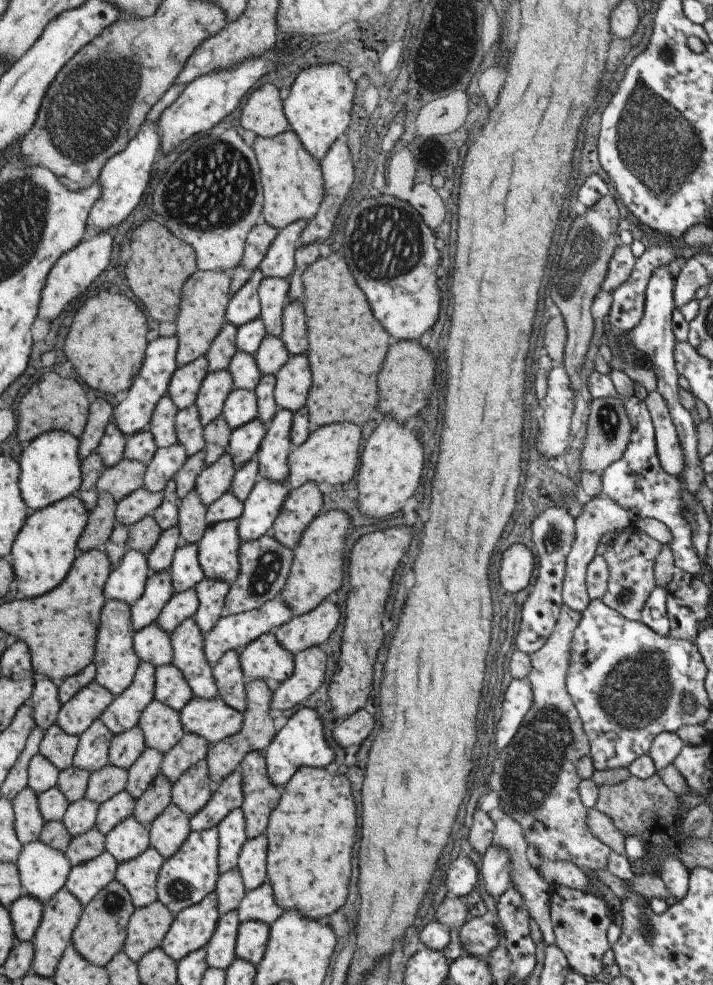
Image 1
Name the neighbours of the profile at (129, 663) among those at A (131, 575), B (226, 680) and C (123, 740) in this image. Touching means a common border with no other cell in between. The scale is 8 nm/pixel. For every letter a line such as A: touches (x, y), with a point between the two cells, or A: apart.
A: touches (119, 600)
B: apart
C: apart

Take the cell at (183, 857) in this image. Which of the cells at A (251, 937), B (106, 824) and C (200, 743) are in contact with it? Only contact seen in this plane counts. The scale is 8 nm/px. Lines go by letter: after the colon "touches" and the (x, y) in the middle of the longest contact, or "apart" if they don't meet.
A: apart
B: apart
C: apart

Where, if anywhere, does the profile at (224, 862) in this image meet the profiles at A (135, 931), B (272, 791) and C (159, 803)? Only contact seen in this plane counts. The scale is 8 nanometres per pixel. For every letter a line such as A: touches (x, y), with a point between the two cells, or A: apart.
A: apart
B: touches (243, 822)
C: apart

